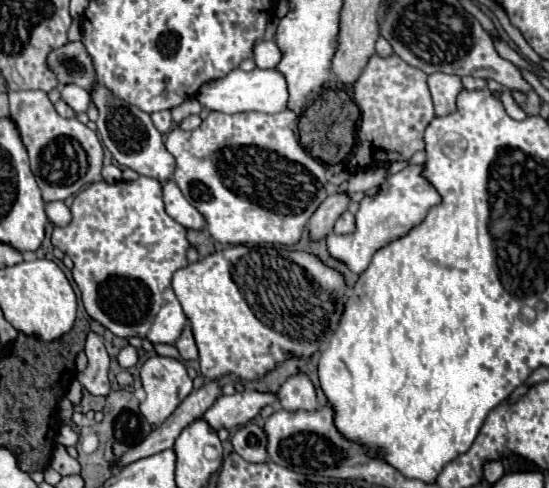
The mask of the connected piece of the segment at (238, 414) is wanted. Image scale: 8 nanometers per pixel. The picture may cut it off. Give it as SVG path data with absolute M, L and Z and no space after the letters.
M254 390L236 392L232 396L220 396L202 418L208 426L218 432L220 428L232 430L250 422L266 404L274 404L278 398L274 394L258 394Z

